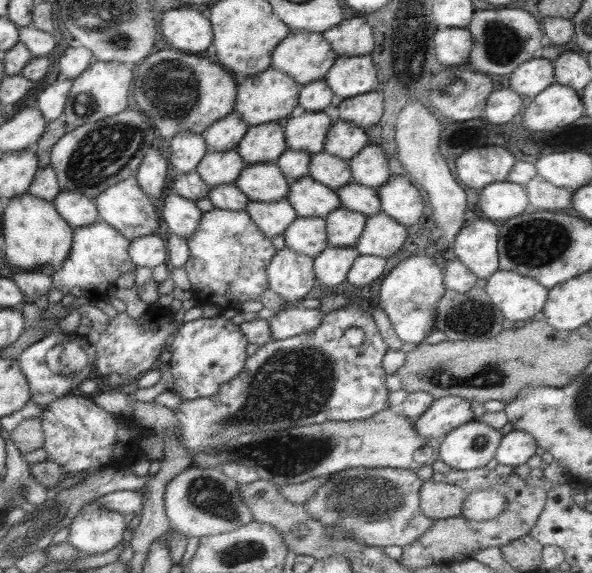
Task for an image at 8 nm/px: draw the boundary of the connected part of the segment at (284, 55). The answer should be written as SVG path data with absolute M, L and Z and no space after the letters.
M290 29L289 36L281 40L281 43L273 50L271 66L286 72L297 83L304 85L324 79L337 57L338 55L333 51L329 42L323 38L321 32Z

